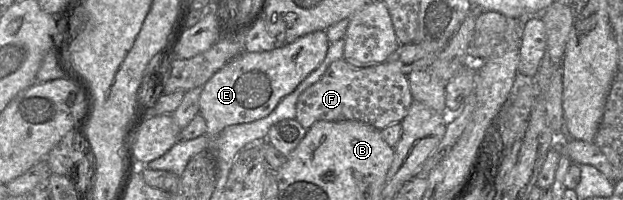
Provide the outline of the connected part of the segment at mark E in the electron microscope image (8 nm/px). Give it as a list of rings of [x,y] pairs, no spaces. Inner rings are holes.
[[[321,30],[271,51],[246,51],[234,58],[202,87],[199,113],[206,121],[206,134],[216,135],[227,126],[268,116],[285,96],[321,65],[329,46],[326,30]]]

